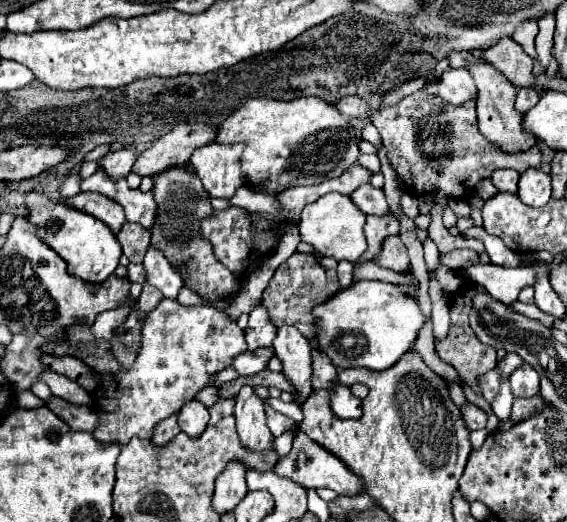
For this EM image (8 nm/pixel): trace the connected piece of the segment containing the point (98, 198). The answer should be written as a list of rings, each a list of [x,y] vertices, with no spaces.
[[[78,193],[74,197],[68,197],[64,201],[68,207],[74,207],[78,211],[84,211],[100,221],[104,221],[114,233],[120,231],[120,227],[124,225],[126,217],[124,211],[118,203],[114,203],[112,199],[106,199],[104,195],[96,195],[96,193]]]

